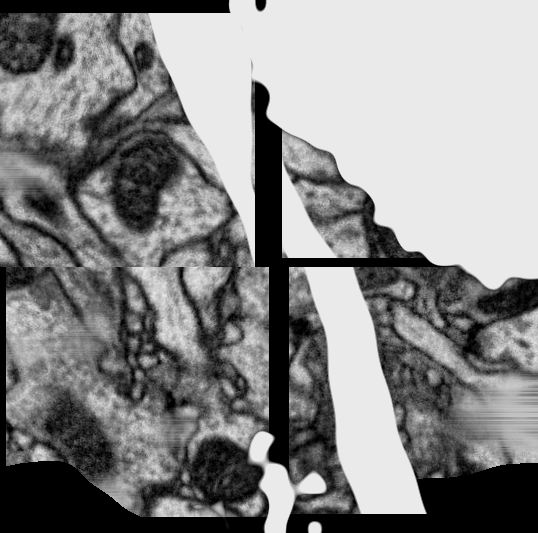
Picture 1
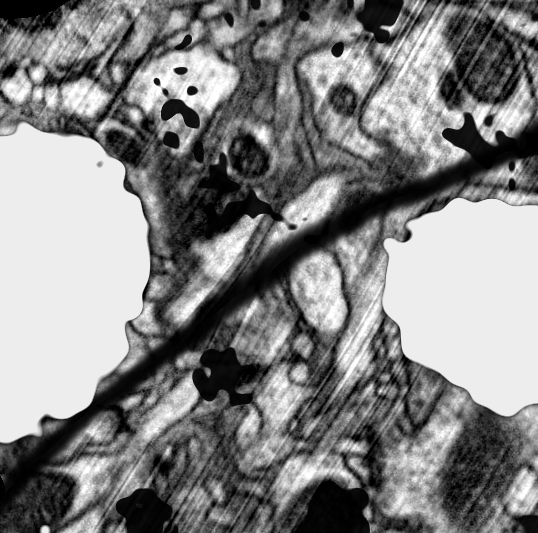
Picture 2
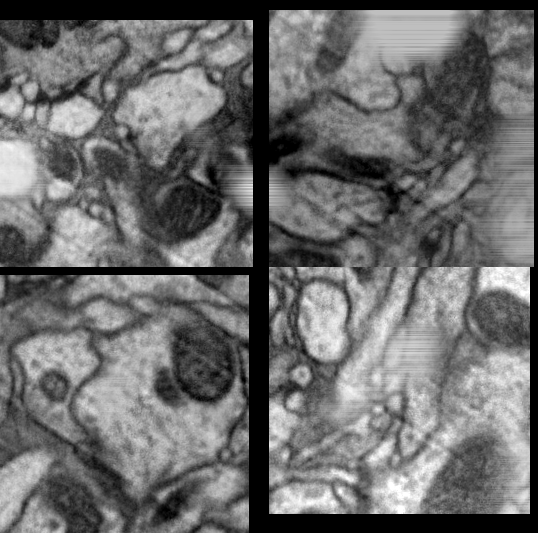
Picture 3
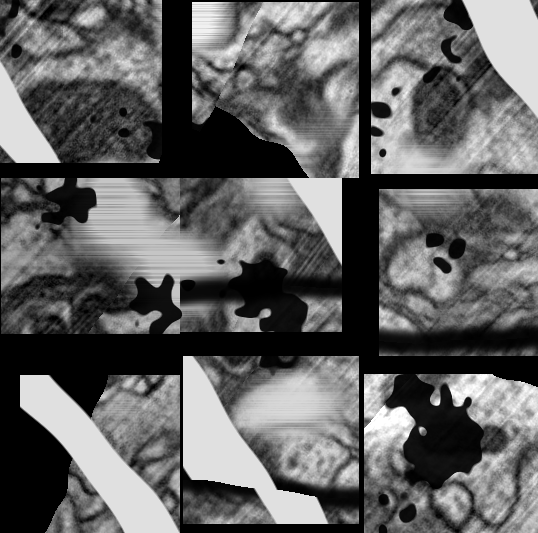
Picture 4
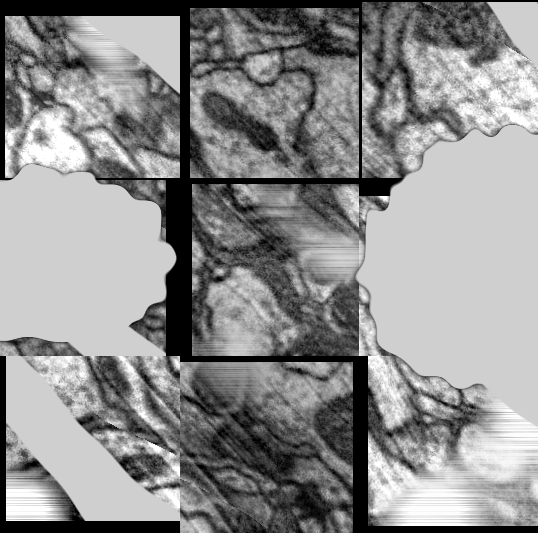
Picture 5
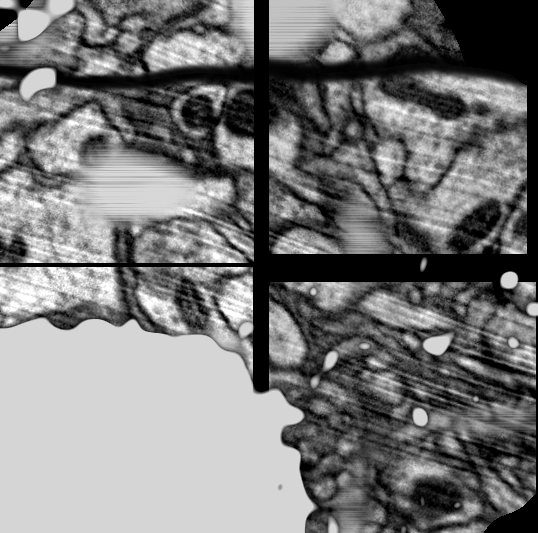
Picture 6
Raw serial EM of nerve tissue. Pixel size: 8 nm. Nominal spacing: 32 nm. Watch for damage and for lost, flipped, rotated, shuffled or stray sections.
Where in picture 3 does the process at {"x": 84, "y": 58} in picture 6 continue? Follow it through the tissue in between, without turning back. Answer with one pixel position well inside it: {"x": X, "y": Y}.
{"x": 232, "y": 49}

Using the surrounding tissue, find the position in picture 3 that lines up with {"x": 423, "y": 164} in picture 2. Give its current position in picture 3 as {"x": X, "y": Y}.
{"x": 128, "y": 453}

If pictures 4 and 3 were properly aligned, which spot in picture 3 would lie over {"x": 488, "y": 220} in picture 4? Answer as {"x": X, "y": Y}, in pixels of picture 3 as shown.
{"x": 440, "y": 110}

